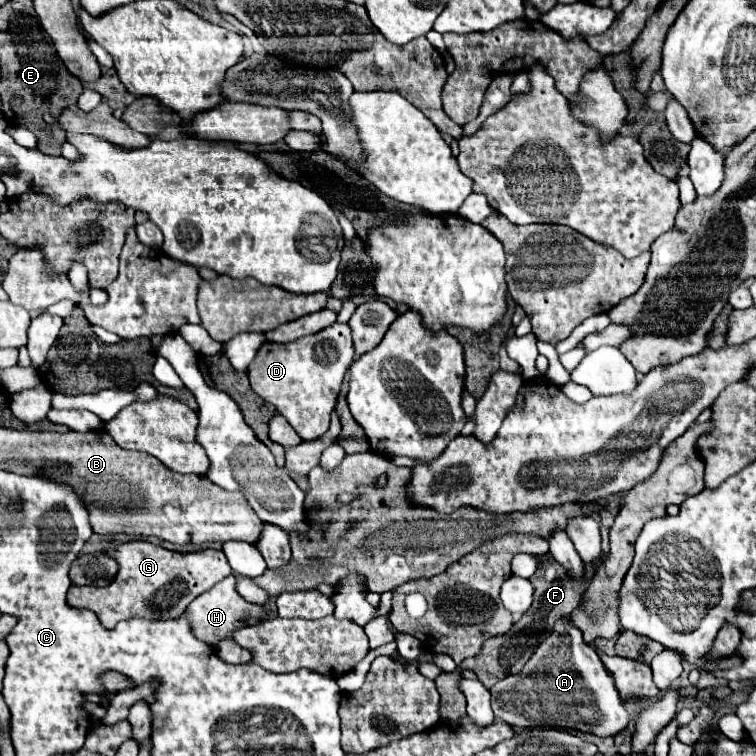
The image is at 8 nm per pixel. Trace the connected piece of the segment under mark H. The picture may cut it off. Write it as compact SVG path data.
M228 576L224 578L222 582L218 582L212 590L200 594L190 606L188 610L184 612L184 616L190 620L190 626L192 626L192 634L210 644L210 646L216 646L218 642L226 640L226 638L232 638L232 632L236 632L236 628L244 628L244 626L254 626L258 622L264 622L264 620L274 620L278 616L278 610L276 610L276 604L270 600L266 604L252 604L252 602L246 602L238 592L236 592L236 578L234 576Z

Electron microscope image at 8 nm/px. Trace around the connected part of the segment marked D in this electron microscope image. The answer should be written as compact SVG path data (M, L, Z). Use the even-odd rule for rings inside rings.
M332 324L318 334L302 336L296 342L264 342L248 366L252 390L282 414L302 440L321 437L330 424L342 378L354 360L354 344L348 324Z

